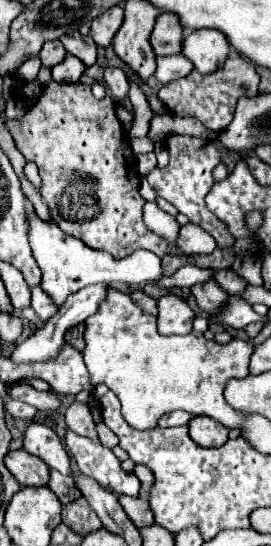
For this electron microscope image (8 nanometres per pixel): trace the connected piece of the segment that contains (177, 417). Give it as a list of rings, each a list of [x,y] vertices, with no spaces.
[[[175,410],[175,412],[169,412],[167,416],[161,416],[159,418],[159,426],[161,428],[173,428],[173,426],[185,426],[185,424],[189,424],[189,420],[191,420],[193,416],[191,414],[187,414],[185,410]]]

